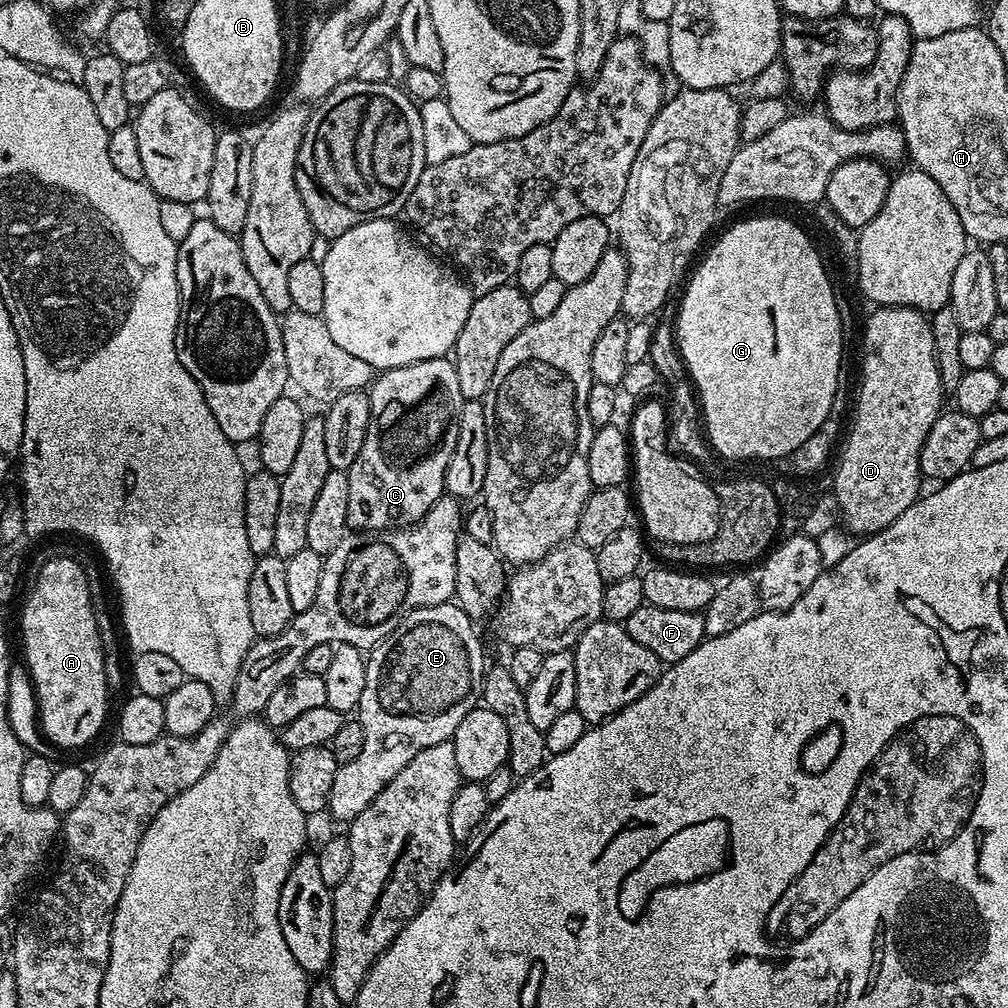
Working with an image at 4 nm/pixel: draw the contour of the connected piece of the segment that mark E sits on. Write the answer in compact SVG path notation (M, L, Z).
M449 602L438 606L426 606L406 614L390 635L381 640L367 653L366 687L362 689L362 698L358 709L358 719L362 726L364 741L362 754L354 762L346 762L337 767L334 774L334 786L330 790L327 815L336 820L350 822L426 746L438 746L438 742L451 740L458 722L470 714L472 708L481 703L480 691L484 685L484 648L480 645L480 636L475 632L474 621L461 610L459 604Z

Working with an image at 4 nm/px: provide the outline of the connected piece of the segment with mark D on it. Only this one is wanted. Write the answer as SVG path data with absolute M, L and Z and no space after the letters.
M880 306L875 311L876 313L864 324L864 377L860 380L860 397L856 400L856 413L853 416L851 413L850 427L843 437L842 451L839 453L839 456L841 455L840 465L836 468L836 500L840 503L841 514L844 515L843 527L849 533L855 534L854 532L857 532L857 537L860 538L870 536L874 532L883 532L885 528L891 526L894 518L906 514L906 510L910 510L910 506L921 495L920 455L922 454L922 442L926 442L926 434L930 434L930 426L934 426L934 422L940 416L942 409L945 407L944 399L946 399L946 393L938 374L931 319L916 308L886 308Z

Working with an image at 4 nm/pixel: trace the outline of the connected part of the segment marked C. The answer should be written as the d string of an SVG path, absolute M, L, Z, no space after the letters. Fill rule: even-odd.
M448 358L385 368L372 380L367 394L370 422L358 458L346 469L350 482L348 527L358 532L375 533L406 528L417 524L430 506L445 495L446 466L450 466L458 442L458 414L465 401L458 390L458 370Z

